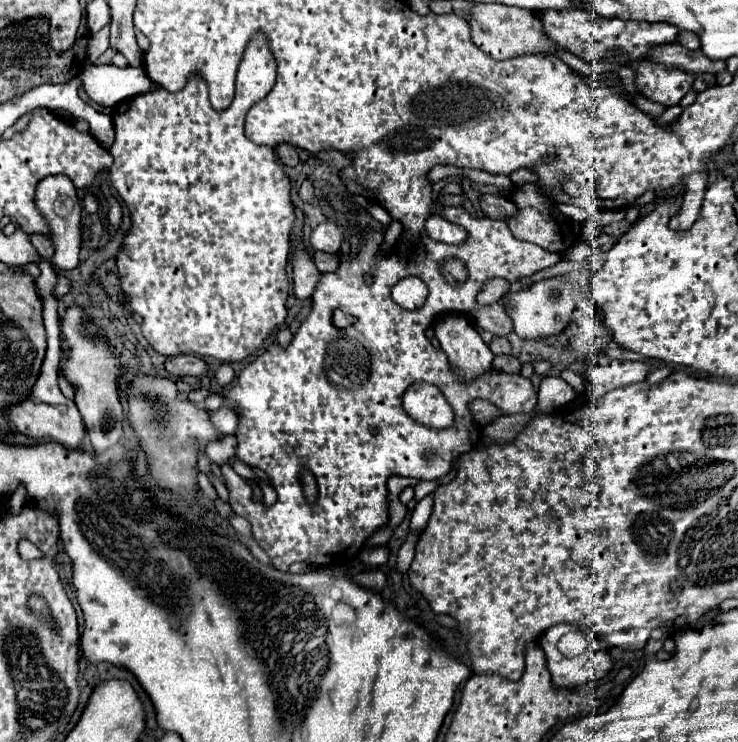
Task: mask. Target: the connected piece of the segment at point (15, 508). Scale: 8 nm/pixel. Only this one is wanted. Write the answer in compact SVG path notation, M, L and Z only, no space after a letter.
M20 485L15 493L7 502L7 511L11 514L17 514L22 509L26 498L26 489L24 485Z

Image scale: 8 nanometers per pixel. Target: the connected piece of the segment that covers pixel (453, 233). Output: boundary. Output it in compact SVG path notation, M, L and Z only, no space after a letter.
M440 215L427 219L425 227L426 233L431 239L449 245L461 245L467 237L467 233L462 227L448 223Z

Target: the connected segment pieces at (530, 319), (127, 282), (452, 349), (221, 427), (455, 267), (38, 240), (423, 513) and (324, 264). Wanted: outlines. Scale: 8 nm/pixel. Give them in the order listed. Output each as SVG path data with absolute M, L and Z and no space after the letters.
M550 277L536 281L532 287L522 289L518 293L506 293L502 297L508 315L514 321L514 333L522 339L540 339L550 335L560 335L572 321L574 311L574 297L572 285L566 277Z
M256 33L250 39L250 45L244 51L244 57L238 67L238 81L236 81L236 97L232 105L224 111L212 109L208 101L208 91L206 85L202 83L200 77L192 77L188 85L178 91L170 93L163 88L144 93L140 97L132 97L128 101L122 101L120 105L114 107L112 121L116 129L116 139L110 147L110 153L114 157L114 163L108 171L112 187L118 191L118 195L124 199L124 203L130 209L132 215L132 229L128 231L124 239L124 253L120 251L118 255L118 273L122 281L122 291L126 293L130 307L134 313L142 315L144 325L142 333L146 341L162 355L172 357L180 353L190 353L190 355L200 355L200 357L214 357L224 363L234 363L250 357L270 335L272 329L284 323L286 319L286 297L288 297L288 283L284 283L284 269L286 269L286 259L288 259L288 247L290 247L290 231L294 223L294 211L292 211L292 201L290 201L290 179L284 171L284 165L274 157L272 147L262 147L252 143L244 135L244 117L250 109L252 103L264 99L264 91L270 91L276 81L276 61L272 57L272 51L268 49L268 41L264 41L264 33Z
M444 315L434 325L436 339L448 357L456 381L468 383L492 367L494 353L464 315Z
M220 407L218 411L208 411L208 415L210 415L210 421L214 423L214 427L220 433L230 433L232 435L236 431L238 417L236 417L236 413L232 413L232 409Z
M448 259L448 261L444 261L442 265L440 265L440 273L442 273L442 277L450 283L450 285L460 285L460 283L464 283L466 281L466 277L468 277L468 271L464 269L464 263L460 263L458 259Z
M32 235L30 239L32 239L32 245L36 247L36 251L40 253L40 257L50 259L54 255L54 247L52 247L52 241L50 239L46 239L42 235Z
M426 495L414 509L414 515L412 515L412 521L410 521L410 531L422 531L428 523L428 517L432 513L432 505L434 505L434 497Z
M317 251L313 257L313 260L321 273L335 272L340 263L340 260L336 255L322 251Z

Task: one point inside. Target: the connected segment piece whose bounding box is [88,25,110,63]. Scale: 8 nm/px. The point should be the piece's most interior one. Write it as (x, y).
(98, 44)

